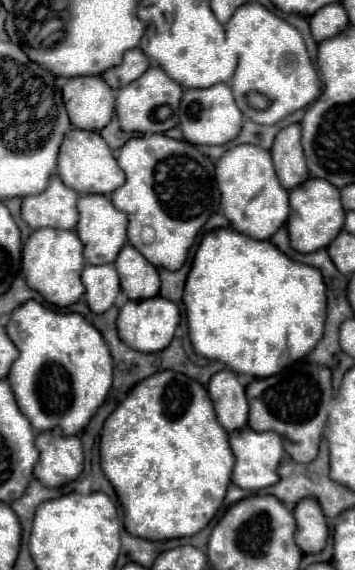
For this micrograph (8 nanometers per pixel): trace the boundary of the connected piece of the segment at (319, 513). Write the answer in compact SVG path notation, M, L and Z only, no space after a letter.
M305 498L295 506L295 518L297 518L297 544L305 554L319 554L325 548L329 528L325 514L317 500Z

